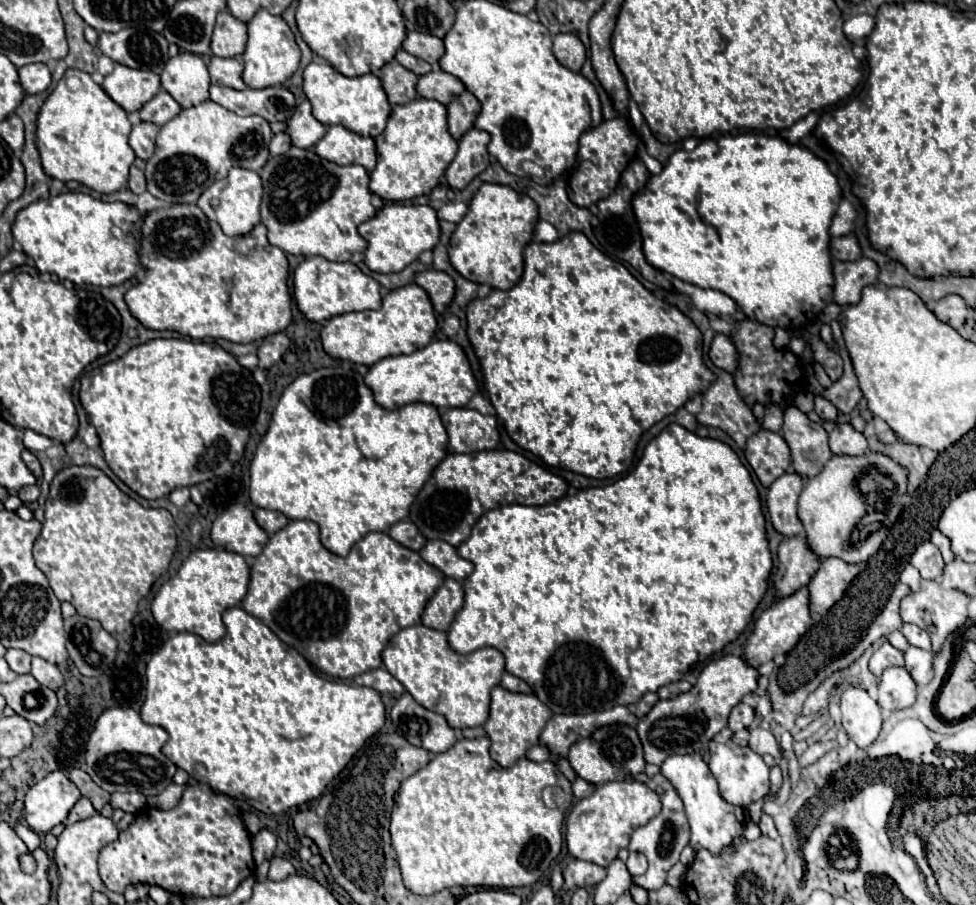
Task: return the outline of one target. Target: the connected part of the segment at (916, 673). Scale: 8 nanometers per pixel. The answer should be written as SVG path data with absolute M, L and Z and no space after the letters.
M911 646L905 652L905 668L909 670L909 674L913 676L913 680L919 686L931 682L931 678L933 678L933 652Z

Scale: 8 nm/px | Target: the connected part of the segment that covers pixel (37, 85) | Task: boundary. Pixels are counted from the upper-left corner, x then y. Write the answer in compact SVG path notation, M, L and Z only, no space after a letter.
M27 64L19 68L19 78L27 94L39 94L45 92L51 84L51 72L45 64Z

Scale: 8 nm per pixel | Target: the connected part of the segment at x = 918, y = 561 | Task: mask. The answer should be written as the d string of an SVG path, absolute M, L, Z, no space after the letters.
M923 542L911 556L911 564L921 572L921 578L935 580L943 574L945 562L941 558L941 552L931 542Z

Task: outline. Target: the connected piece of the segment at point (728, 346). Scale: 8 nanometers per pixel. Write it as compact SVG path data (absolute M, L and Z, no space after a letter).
M717 334L713 338L709 356L715 366L727 372L735 372L735 368L739 368L739 354L735 352L735 344L731 344L731 338L725 334Z

